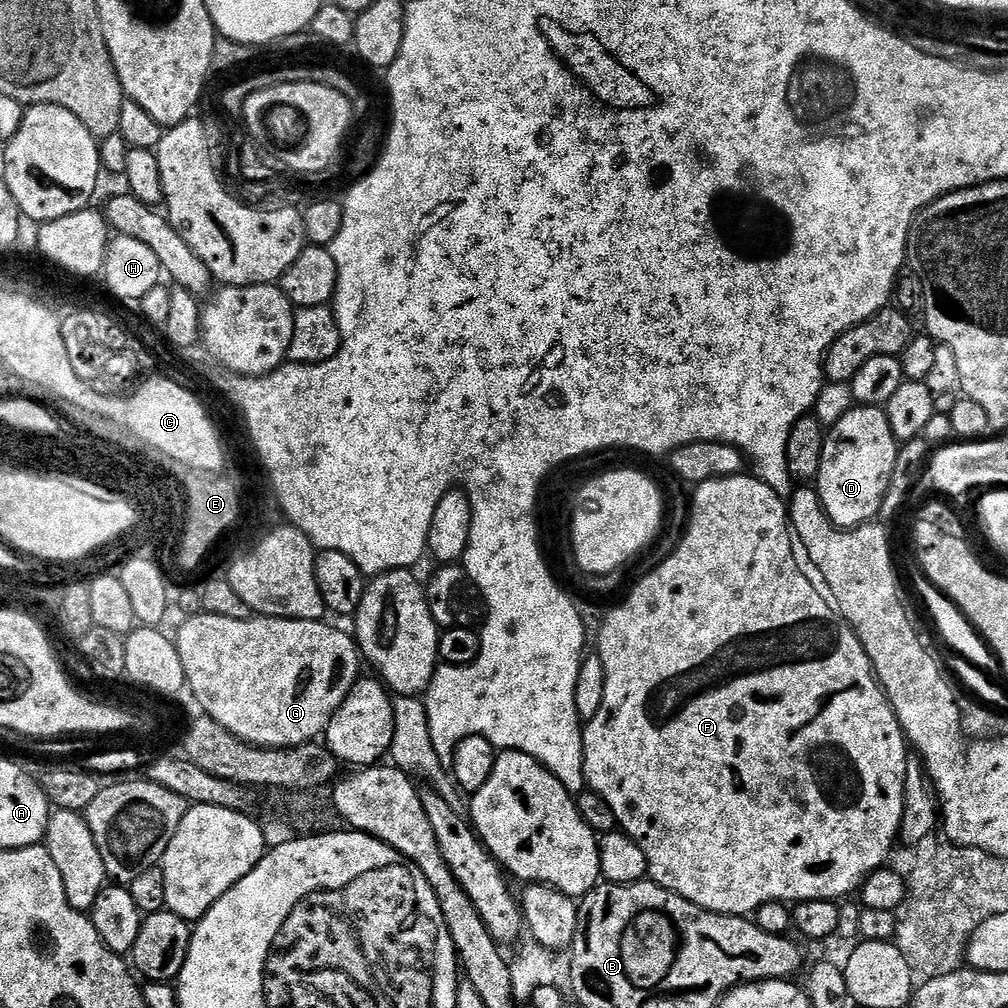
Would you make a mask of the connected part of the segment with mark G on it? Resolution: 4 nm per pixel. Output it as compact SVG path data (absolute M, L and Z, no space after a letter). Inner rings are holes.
M197 614L187 617L177 632L174 632L178 658L182 658L182 670L184 671L184 682L187 691L192 691L192 696L201 704L203 715L218 722L230 734L234 734L239 740L245 740L248 744L256 744L260 748L297 748L299 744L313 743L317 738L325 735L325 728L334 713L338 710L347 696L350 694L356 681L362 676L360 664L362 665L362 653L360 645L356 643L355 635L343 632L340 628L331 628L324 620L287 620L281 616L257 616L252 615L248 620L238 618L218 618L217 616L206 616Z

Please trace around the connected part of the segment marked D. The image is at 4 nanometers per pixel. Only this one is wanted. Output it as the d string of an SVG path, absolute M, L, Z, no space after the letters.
M854 406L827 429L822 466L818 468L814 487L820 495L820 507L836 527L859 528L879 517L890 474L894 474L897 451L898 441L884 408Z

